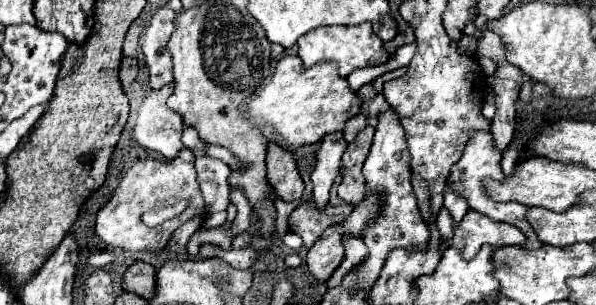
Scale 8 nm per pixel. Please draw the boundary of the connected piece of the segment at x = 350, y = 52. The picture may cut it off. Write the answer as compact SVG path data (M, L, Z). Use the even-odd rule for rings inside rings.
M369 22L357 26L321 26L299 38L297 46L299 46L299 58L303 60L305 66L315 66L317 62L323 60L333 60L339 64L341 76L349 76L357 68L379 66L389 60L389 52L385 50L383 42L373 34Z

